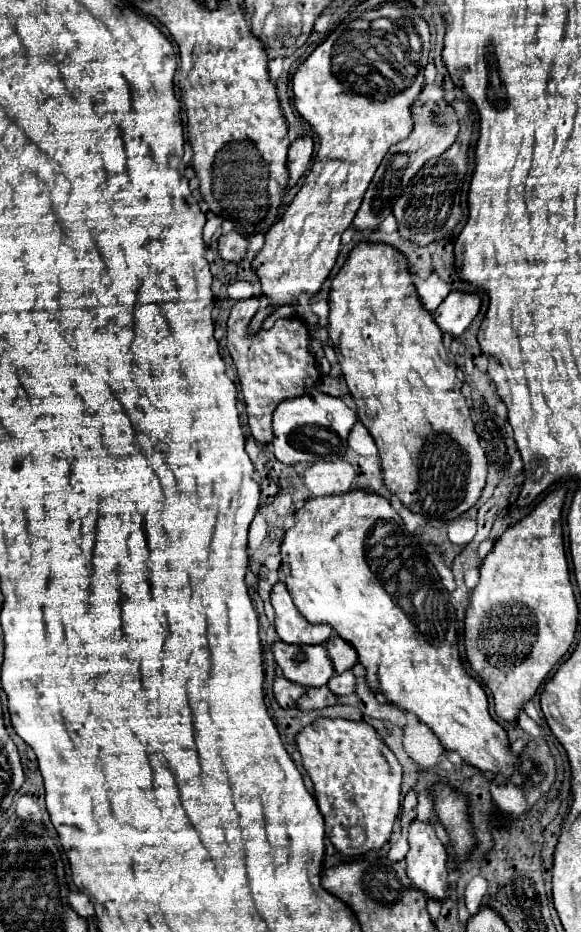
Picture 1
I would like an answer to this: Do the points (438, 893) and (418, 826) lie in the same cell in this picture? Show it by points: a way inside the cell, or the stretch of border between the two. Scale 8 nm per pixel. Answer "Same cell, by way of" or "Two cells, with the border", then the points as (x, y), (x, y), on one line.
Same cell, by way of (431, 866), (428, 845), (418, 837)

